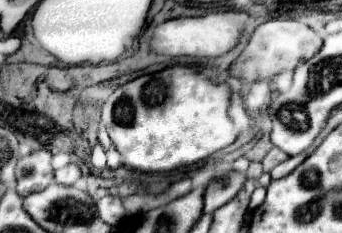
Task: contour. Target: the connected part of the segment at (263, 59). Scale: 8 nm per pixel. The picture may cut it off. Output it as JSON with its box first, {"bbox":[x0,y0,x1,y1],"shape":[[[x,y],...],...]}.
{"bbox":[239,20,323,82],"shape":[[[269,20],[263,22],[249,46],[245,48],[245,52],[239,58],[239,78],[247,80],[247,82],[255,82],[255,80],[263,80],[269,78],[273,74],[279,74],[281,70],[289,68],[295,70],[295,66],[305,58],[311,58],[323,44],[323,38],[317,36],[309,26],[297,22],[297,20]]]}

